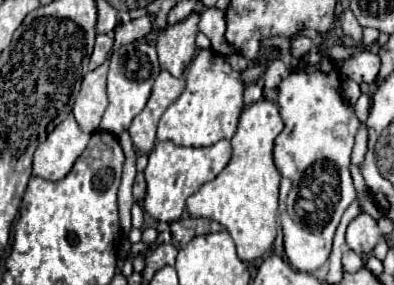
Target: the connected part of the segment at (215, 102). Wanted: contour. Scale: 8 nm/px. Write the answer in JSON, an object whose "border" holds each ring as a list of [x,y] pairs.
{"border":[[[201,49],[185,71],[187,87],[183,95],[163,113],[157,129],[157,141],[173,139],[175,145],[209,147],[221,139],[231,139],[237,131],[243,109],[243,81],[241,73],[233,71],[225,55],[213,49]]]}

